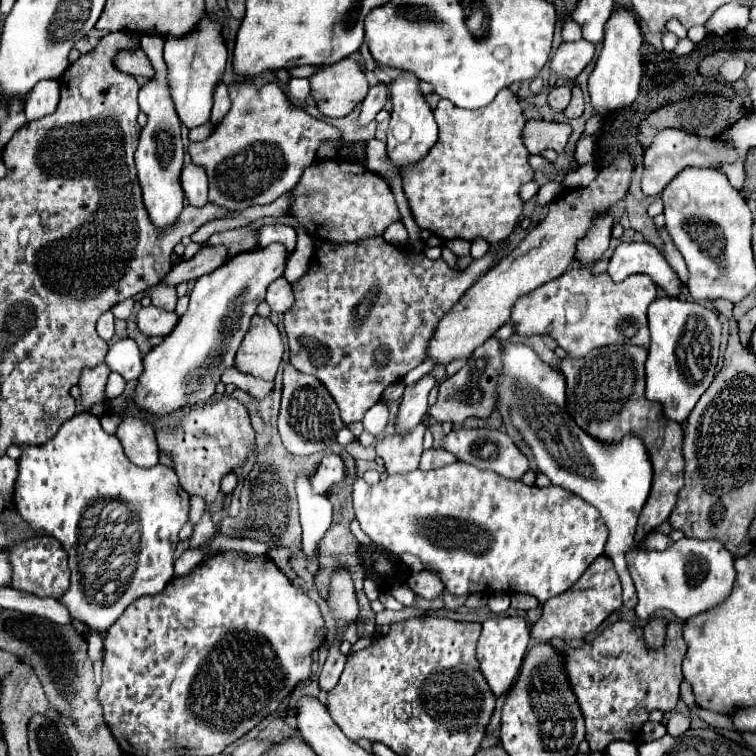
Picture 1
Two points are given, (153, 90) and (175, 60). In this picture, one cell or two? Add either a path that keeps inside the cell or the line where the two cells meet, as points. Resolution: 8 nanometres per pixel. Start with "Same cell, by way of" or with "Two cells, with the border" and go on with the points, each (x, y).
Two cells, with the border (165, 38), (163, 58), (165, 63), (165, 70), (167, 72), (169, 92), (173, 104), (175, 105), (176, 113), (178, 114), (181, 123)

